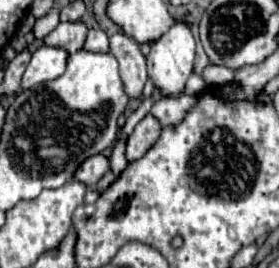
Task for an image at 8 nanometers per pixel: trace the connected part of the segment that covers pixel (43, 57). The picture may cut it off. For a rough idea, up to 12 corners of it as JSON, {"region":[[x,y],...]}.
{"region":[[41,45],[31,55],[21,87],[61,77],[69,53]]}

